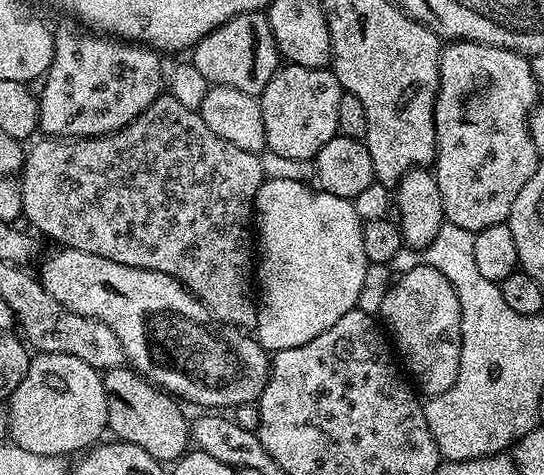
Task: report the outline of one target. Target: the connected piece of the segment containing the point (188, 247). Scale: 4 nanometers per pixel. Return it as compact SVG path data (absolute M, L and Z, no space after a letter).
M167 92L161 93L160 97L154 100L154 104L150 104L150 108L142 112L142 116L138 116L133 122L126 124L126 128L115 130L112 134L103 134L97 138L45 137L40 141L44 142L38 143L26 154L26 222L28 218L27 225L33 231L53 238L56 244L67 244L75 250L90 252L94 256L102 256L118 264L166 272L178 279L194 297L200 299L217 322L233 328L255 327L258 298L254 293L254 207L256 193L265 179L260 154L242 152L242 148L234 148L234 144L214 136L214 132L206 128L206 120L202 120L199 110L185 108Z

